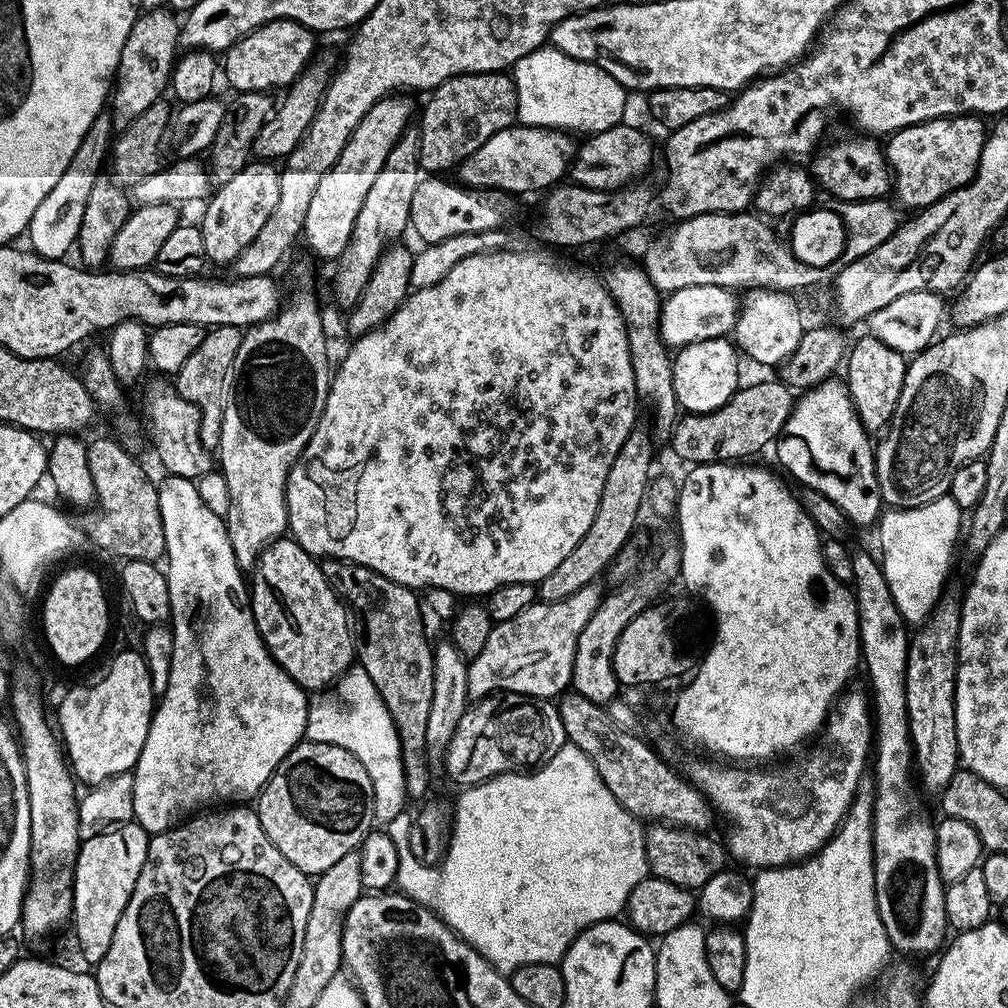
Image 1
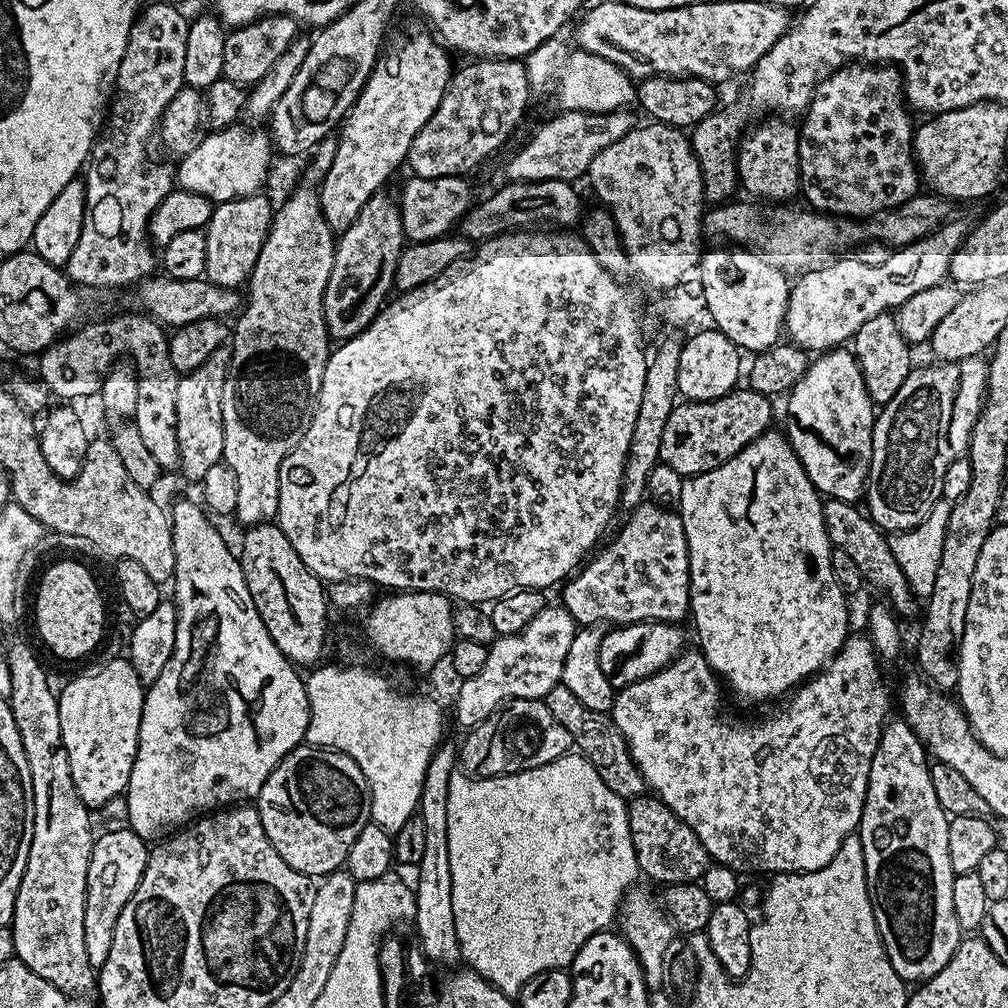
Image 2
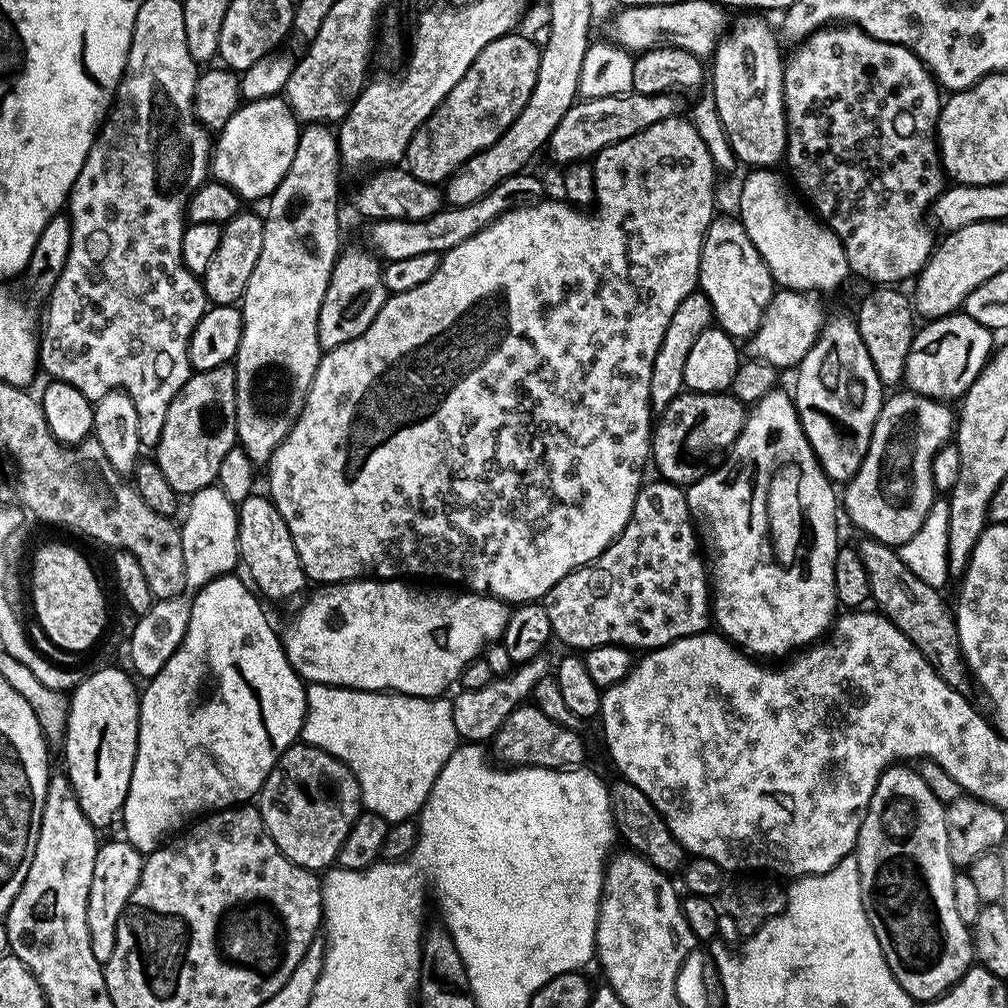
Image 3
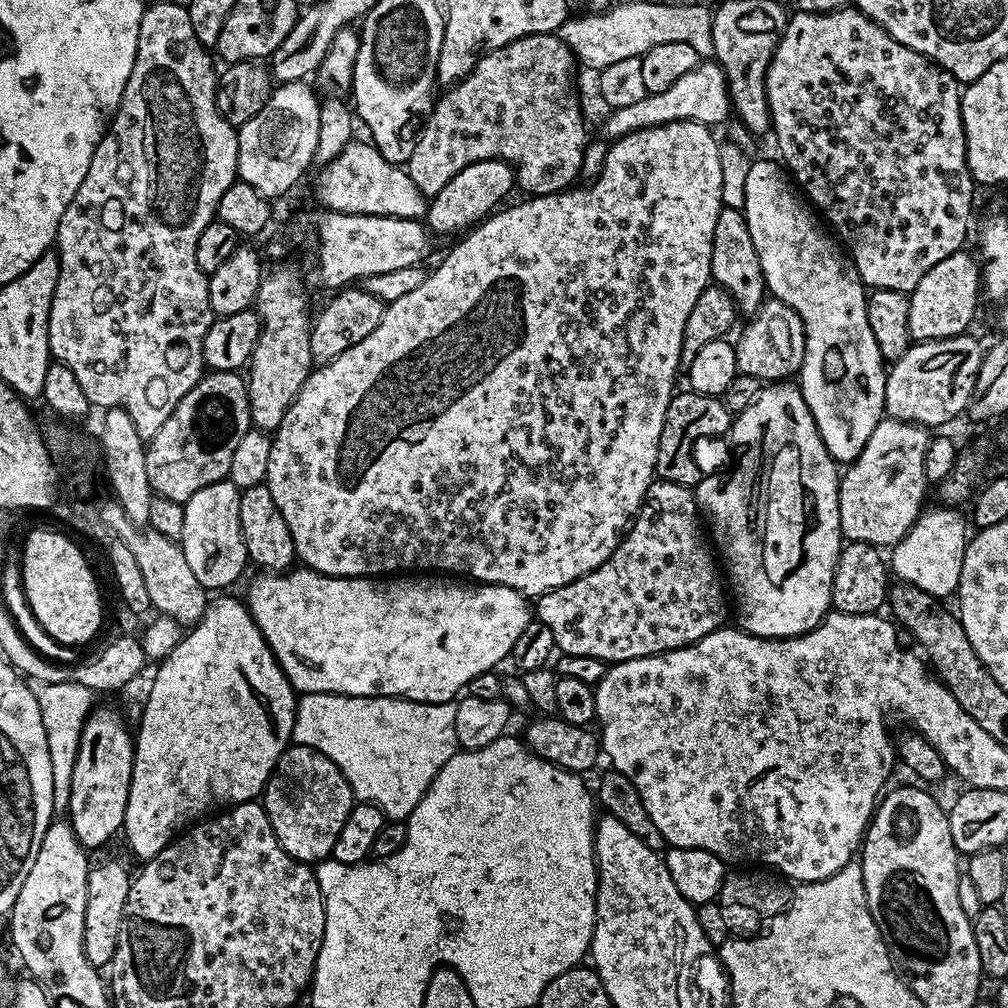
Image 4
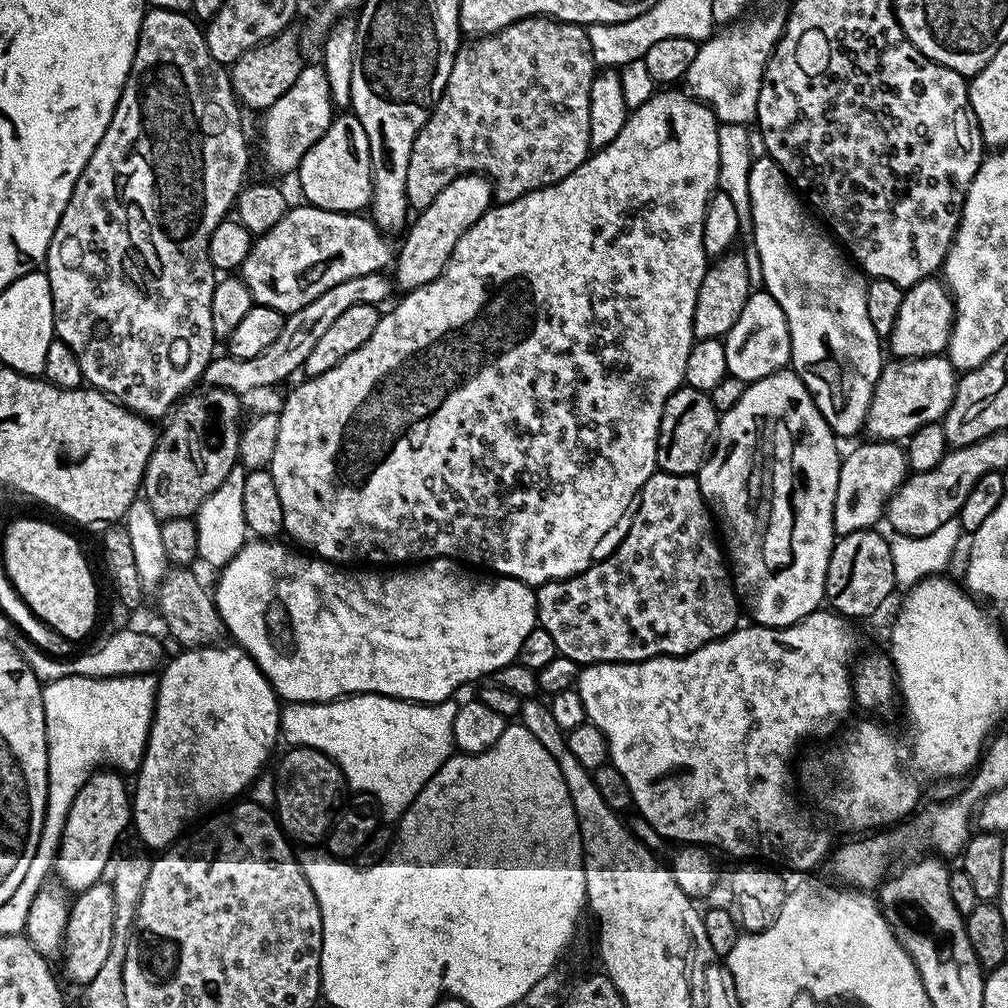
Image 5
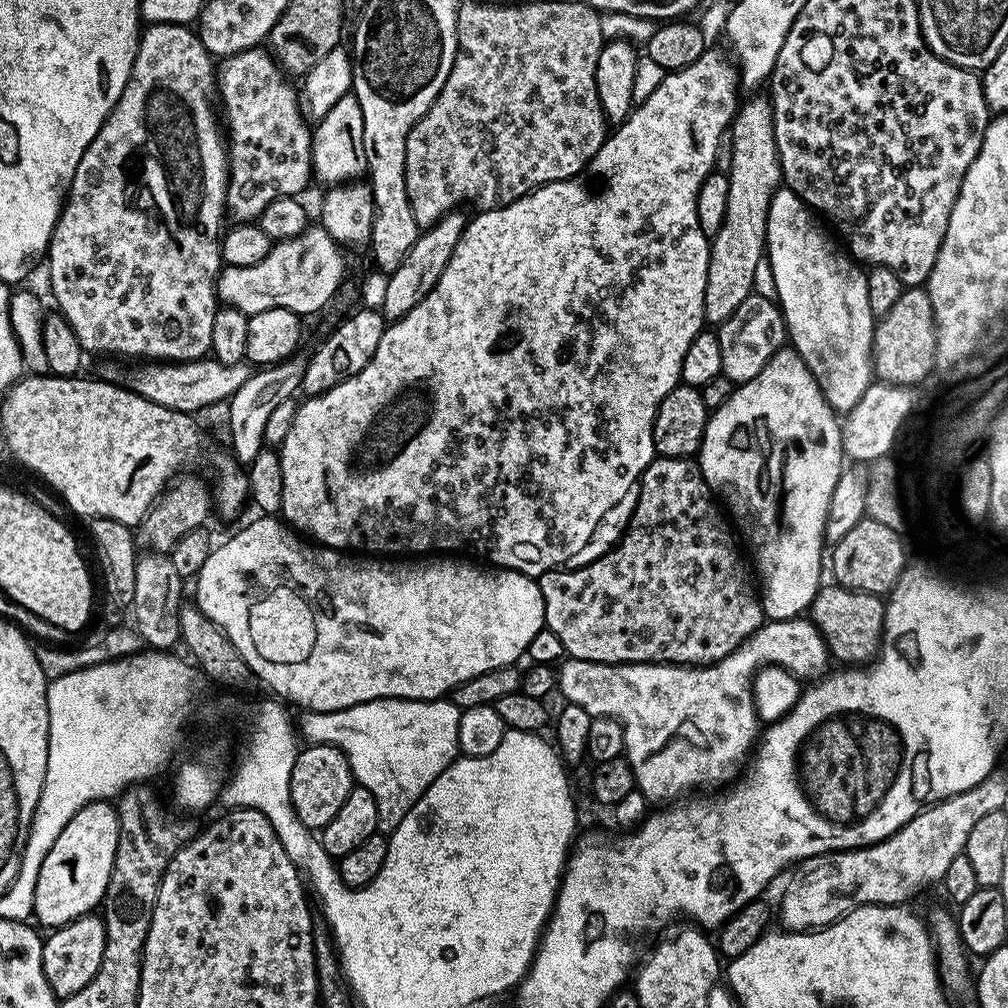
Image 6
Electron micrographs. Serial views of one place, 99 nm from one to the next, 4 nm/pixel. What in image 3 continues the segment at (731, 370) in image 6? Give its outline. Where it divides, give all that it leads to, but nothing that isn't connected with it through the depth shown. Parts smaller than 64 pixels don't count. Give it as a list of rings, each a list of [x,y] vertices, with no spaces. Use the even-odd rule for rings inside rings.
[[[787,290],[773,291],[772,300],[768,304],[766,314],[758,326],[758,330],[747,341],[747,355],[754,360],[761,360],[778,370],[795,369],[800,361],[814,346],[820,336],[820,330],[826,323],[826,315],[815,304],[811,295]]]

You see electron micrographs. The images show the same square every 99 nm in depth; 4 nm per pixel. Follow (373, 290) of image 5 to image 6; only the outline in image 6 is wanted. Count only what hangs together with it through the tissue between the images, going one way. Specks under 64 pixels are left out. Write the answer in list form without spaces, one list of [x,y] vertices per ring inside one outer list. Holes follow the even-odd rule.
[[[214,358],[137,364],[140,365],[130,369],[129,372],[123,372],[116,364],[108,364],[102,372],[103,379],[109,382],[119,382],[138,395],[145,396],[150,402],[158,402],[158,406],[166,406],[170,410],[189,414],[199,413],[199,408],[208,408],[211,404],[223,405],[228,402],[250,375],[247,363],[223,364]]]

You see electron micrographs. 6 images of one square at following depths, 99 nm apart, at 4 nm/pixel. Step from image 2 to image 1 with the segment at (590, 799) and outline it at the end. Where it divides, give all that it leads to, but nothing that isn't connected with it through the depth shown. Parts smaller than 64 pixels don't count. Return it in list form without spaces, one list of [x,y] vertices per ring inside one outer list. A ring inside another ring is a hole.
[[[565,742],[558,750],[558,754],[554,754],[554,758],[550,758],[543,766],[535,770],[505,772],[502,776],[491,776],[490,779],[484,780],[480,784],[465,787],[461,792],[464,793],[456,800],[456,812],[451,813],[452,840],[448,843],[448,855],[441,868],[422,863],[415,857],[410,845],[410,830],[414,818],[409,811],[399,812],[397,817],[387,821],[386,831],[398,851],[398,874],[395,887],[416,904],[429,907],[436,912],[441,919],[446,920],[448,927],[453,932],[466,934],[468,944],[472,948],[476,948],[480,956],[485,956],[492,963],[493,968],[505,974],[527,964],[559,965],[560,961],[564,959],[566,950],[574,942],[574,938],[578,938],[578,934],[584,932],[592,924],[619,917],[625,911],[634,886],[638,886],[638,882],[642,882],[649,875],[648,859],[644,850],[645,829],[642,827],[641,821],[630,815],[616,801],[614,794],[610,794],[610,790],[606,790],[606,782],[602,782],[594,762],[590,762],[590,758],[586,758],[586,754],[582,754],[582,750],[578,750],[578,746]]]

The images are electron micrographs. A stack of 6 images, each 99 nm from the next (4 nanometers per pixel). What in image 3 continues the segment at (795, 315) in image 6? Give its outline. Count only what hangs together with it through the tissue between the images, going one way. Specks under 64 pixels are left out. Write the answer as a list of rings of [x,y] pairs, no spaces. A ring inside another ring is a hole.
[[[757,168],[747,174],[749,176],[745,178],[744,185],[740,188],[740,213],[738,213],[738,219],[746,230],[750,242],[754,242],[754,250],[758,250],[762,262],[766,262],[773,281],[781,289],[789,292],[817,294],[816,292],[834,291],[847,276],[850,276],[846,250],[844,249],[844,243],[838,238],[838,234],[834,234],[823,220],[813,215],[809,205],[793,191],[787,179],[784,181],[776,173],[776,170]],[[851,315],[836,316],[833,320],[831,317],[825,323],[814,346],[808,351],[806,358],[800,361],[799,372],[794,403],[802,430],[828,479],[833,482],[852,480],[862,466],[864,455],[870,446],[876,419],[880,417],[880,408],[886,399],[886,388],[880,383],[878,374],[874,370],[874,362],[870,362],[870,354],[866,354],[866,344],[862,342],[862,334]]]

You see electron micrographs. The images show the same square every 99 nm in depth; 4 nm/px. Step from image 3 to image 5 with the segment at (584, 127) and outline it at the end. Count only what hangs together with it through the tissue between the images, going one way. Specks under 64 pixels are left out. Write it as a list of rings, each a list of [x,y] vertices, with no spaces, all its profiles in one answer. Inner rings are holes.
[[[772,12],[769,16],[752,16],[756,14],[748,14],[743,18],[727,25],[721,27],[719,31],[709,37],[707,40],[703,41],[697,47],[696,53],[694,54],[694,62],[690,62],[690,70],[686,73],[683,79],[683,83],[686,85],[687,91],[691,95],[695,96],[697,100],[701,100],[704,104],[707,104],[711,108],[712,113],[716,116],[719,123],[736,123],[743,124],[745,126],[755,123],[756,111],[758,110],[758,94],[762,90],[762,78],[764,77],[764,67],[768,65],[768,59],[772,57],[772,52],[775,50],[777,44],[780,42],[780,35],[784,32],[784,22],[786,19],[785,13]]]

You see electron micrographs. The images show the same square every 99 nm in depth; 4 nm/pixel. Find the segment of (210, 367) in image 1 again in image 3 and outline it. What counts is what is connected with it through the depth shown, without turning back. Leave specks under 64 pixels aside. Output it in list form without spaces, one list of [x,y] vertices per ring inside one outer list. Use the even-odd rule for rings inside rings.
[[[232,364],[214,366],[214,370],[193,371],[188,381],[170,402],[160,441],[154,449],[158,470],[181,497],[188,498],[204,487],[216,484],[222,458],[237,447],[236,370]]]

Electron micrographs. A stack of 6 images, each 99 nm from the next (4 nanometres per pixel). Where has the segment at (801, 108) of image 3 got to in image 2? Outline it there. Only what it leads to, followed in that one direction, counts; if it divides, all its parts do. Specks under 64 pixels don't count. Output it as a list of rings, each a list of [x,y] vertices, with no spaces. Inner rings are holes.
[[[849,62],[841,64],[839,68],[831,69],[827,75],[828,77],[825,80],[824,77],[817,79],[815,87],[812,89],[812,97],[809,99],[808,108],[802,113],[802,119],[799,121],[801,124],[798,124],[798,135],[800,138],[798,142],[800,192],[802,196],[809,200],[807,203],[817,212],[828,213],[835,217],[869,218],[906,202],[917,194],[922,184],[922,177],[918,171],[918,165],[913,153],[910,151],[914,135],[913,113],[906,103],[904,81],[900,69],[895,66],[889,66],[884,62]]]

